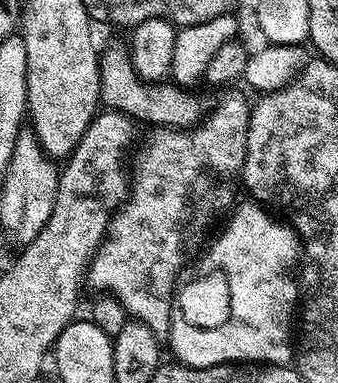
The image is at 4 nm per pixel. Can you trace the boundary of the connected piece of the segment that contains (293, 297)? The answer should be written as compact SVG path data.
M241 201L231 211L228 227L217 236L212 247L209 245L203 251L204 259L196 275L189 282L181 281L175 291L170 339L177 363L198 367L225 364L282 366L293 361L294 315L298 310L298 282L294 271L302 247L291 226L283 221L275 222L261 203L247 201Z

